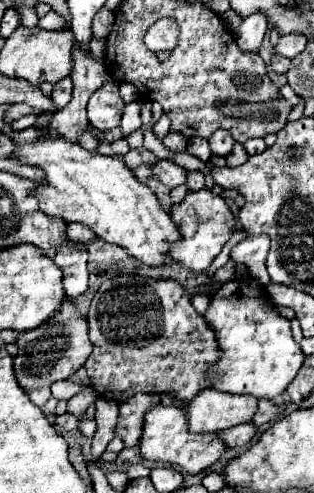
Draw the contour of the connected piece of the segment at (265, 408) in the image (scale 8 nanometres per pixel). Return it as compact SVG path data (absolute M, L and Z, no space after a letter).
M260 400L260 402L258 402L258 410L256 410L252 422L254 422L256 426L262 426L262 424L278 418L282 410L284 410L284 406L274 406L272 400Z

